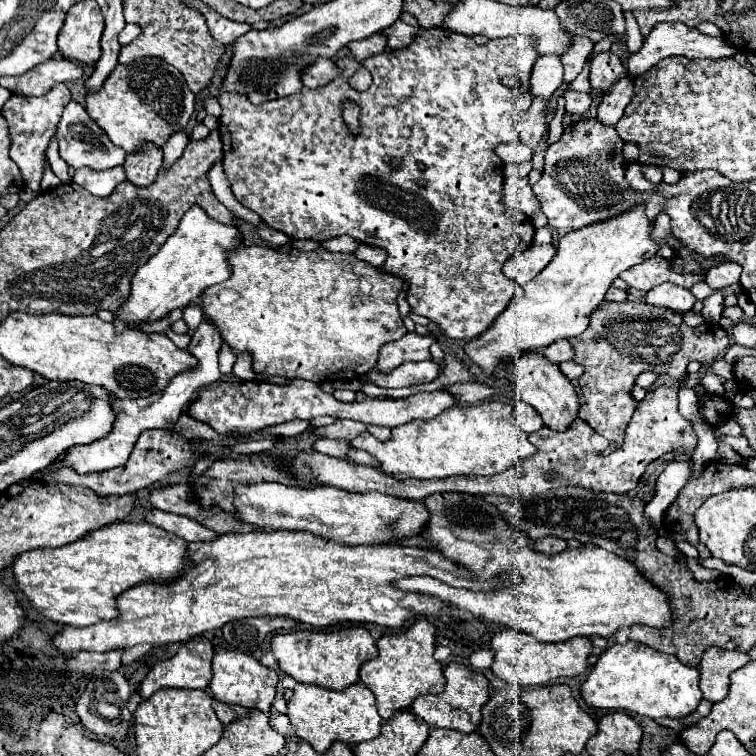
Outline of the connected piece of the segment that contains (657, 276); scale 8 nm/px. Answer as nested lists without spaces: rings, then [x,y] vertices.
[[[662,248],[654,258],[644,260],[642,264],[636,264],[620,274],[620,278],[642,292],[648,292],[650,288],[662,284],[662,282],[674,282],[686,290],[690,290],[696,282],[702,280],[700,274],[688,274],[684,272],[684,264],[680,258],[674,256],[668,248]]]

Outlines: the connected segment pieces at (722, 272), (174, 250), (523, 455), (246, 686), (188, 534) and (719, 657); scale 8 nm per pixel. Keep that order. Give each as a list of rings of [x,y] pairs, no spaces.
[[[720,264],[720,266],[714,266],[706,272],[706,284],[708,286],[728,286],[728,284],[734,284],[738,282],[740,278],[740,264]]]
[[[192,206],[180,220],[178,230],[166,240],[158,254],[154,254],[144,266],[136,270],[128,298],[114,312],[116,334],[132,328],[132,324],[152,324],[174,308],[186,308],[194,298],[200,296],[204,288],[224,282],[230,276],[226,252],[238,242],[240,234],[236,226],[218,224],[216,220],[210,220],[202,208]]]
[[[480,402],[476,406],[452,406],[440,412],[436,420],[412,420],[412,424],[402,424],[400,428],[392,430],[392,438],[386,442],[376,440],[370,432],[356,436],[350,442],[352,448],[366,450],[372,454],[380,466],[378,470],[392,476],[392,478],[448,478],[448,476],[494,476],[508,470],[518,460],[526,460],[528,456],[536,454],[536,446],[528,442],[528,434],[522,432],[512,422],[512,406],[508,402]]]
[[[218,650],[212,660],[212,682],[210,692],[228,704],[240,704],[244,708],[258,708],[262,712],[268,712],[274,696],[276,696],[276,684],[278,684],[278,672],[260,664],[254,656],[236,652],[236,650]]]
[[[150,510],[144,520],[184,538],[186,542],[198,542],[198,540],[206,542],[216,538],[216,532],[212,532],[210,528],[204,528],[198,520],[192,520],[188,516],[176,516],[164,510]]]
[[[708,648],[700,660],[700,690],[706,700],[720,702],[726,698],[730,688],[730,674],[750,660],[748,654],[736,650],[722,650],[722,648]]]

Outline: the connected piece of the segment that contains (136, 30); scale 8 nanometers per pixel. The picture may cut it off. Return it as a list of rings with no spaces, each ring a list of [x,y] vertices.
[[[126,24],[124,30],[122,30],[120,36],[118,36],[118,42],[120,42],[122,46],[126,46],[126,44],[130,44],[132,40],[136,40],[136,36],[140,36],[140,26],[138,26],[138,24]]]

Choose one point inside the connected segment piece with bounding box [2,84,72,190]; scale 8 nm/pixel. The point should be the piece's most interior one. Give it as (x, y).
(32, 121)

